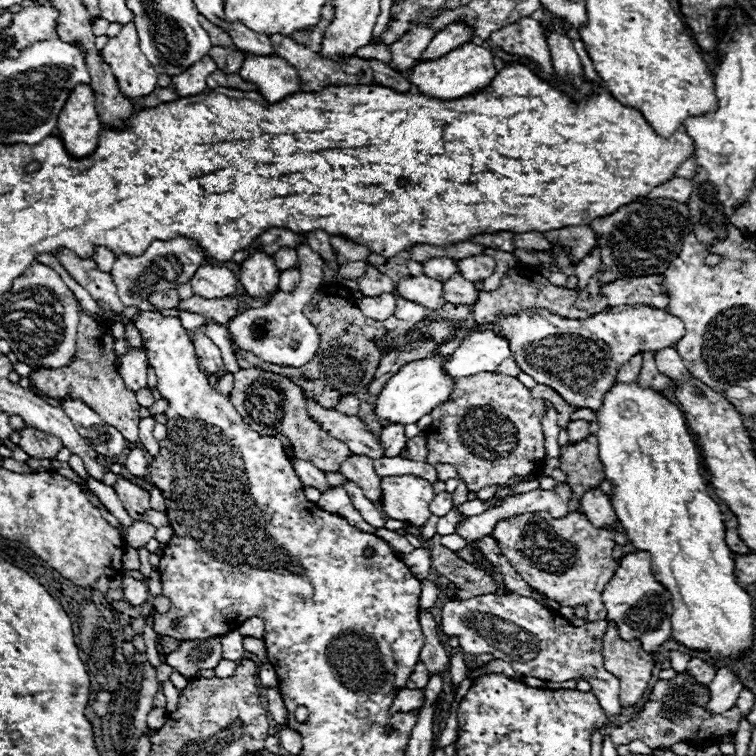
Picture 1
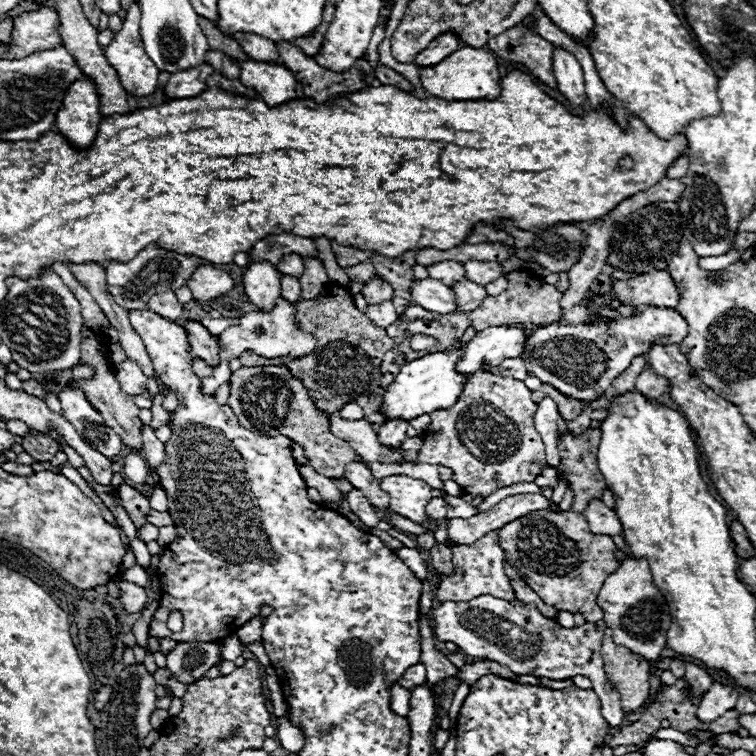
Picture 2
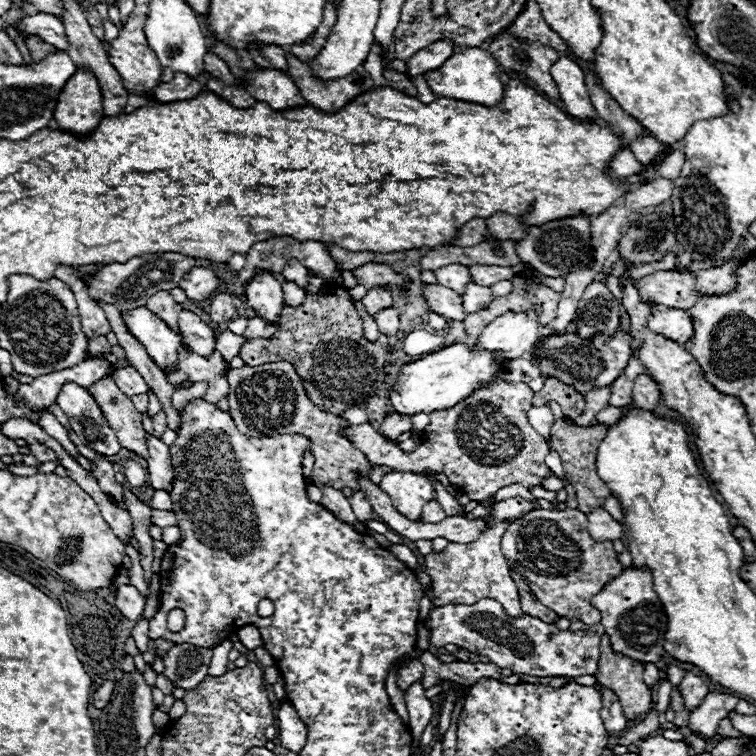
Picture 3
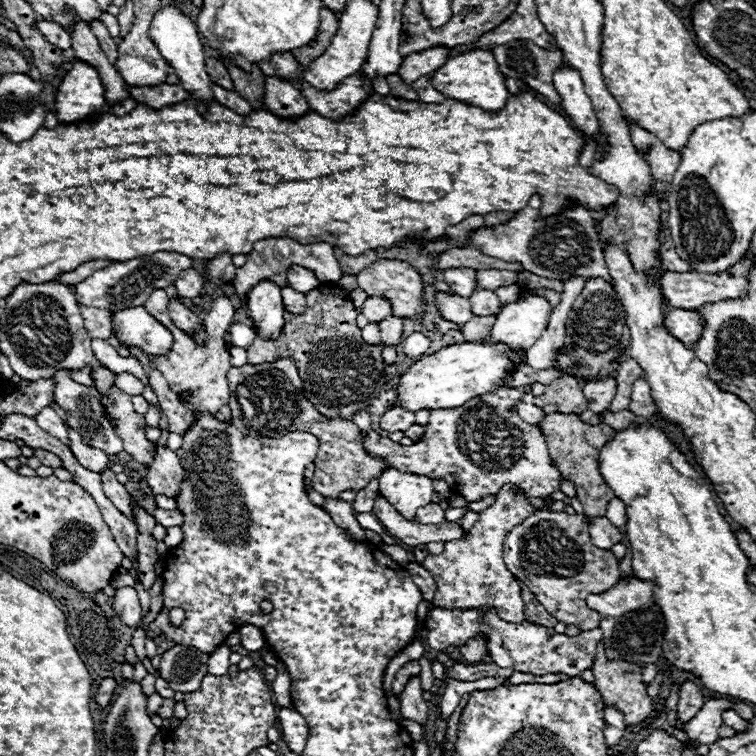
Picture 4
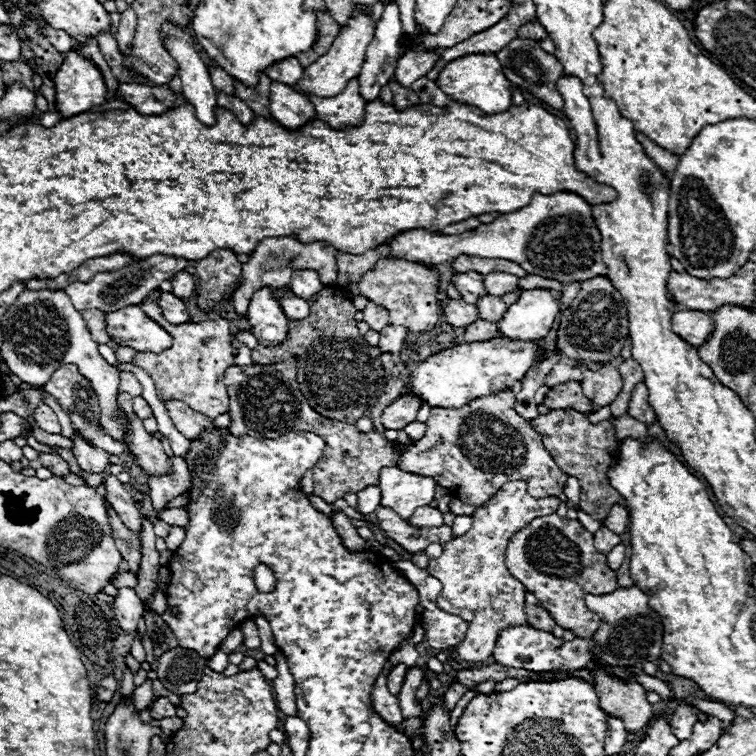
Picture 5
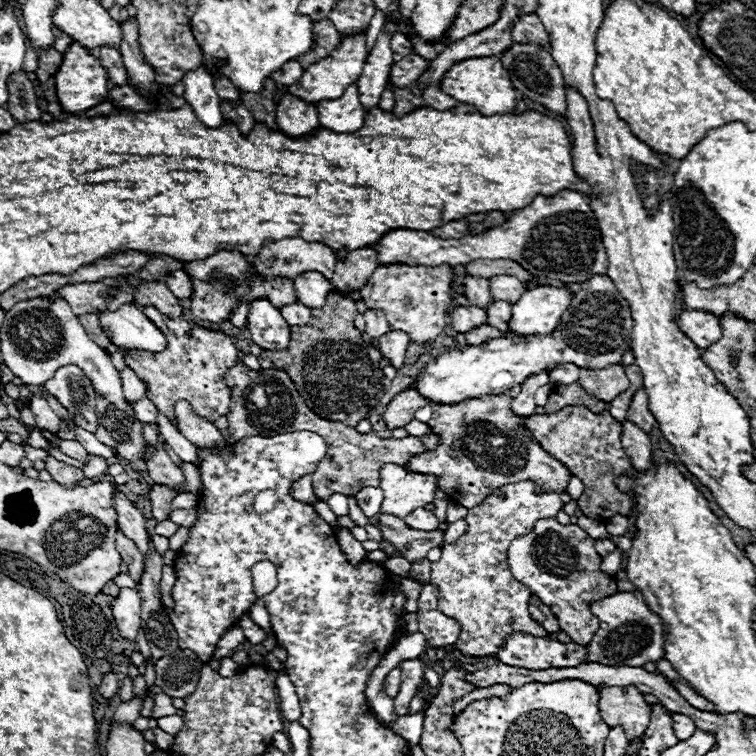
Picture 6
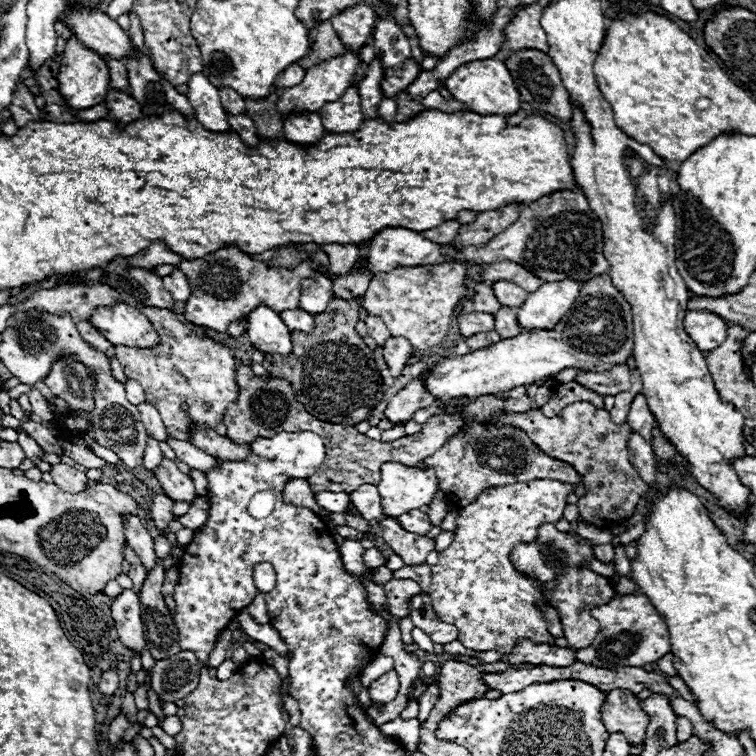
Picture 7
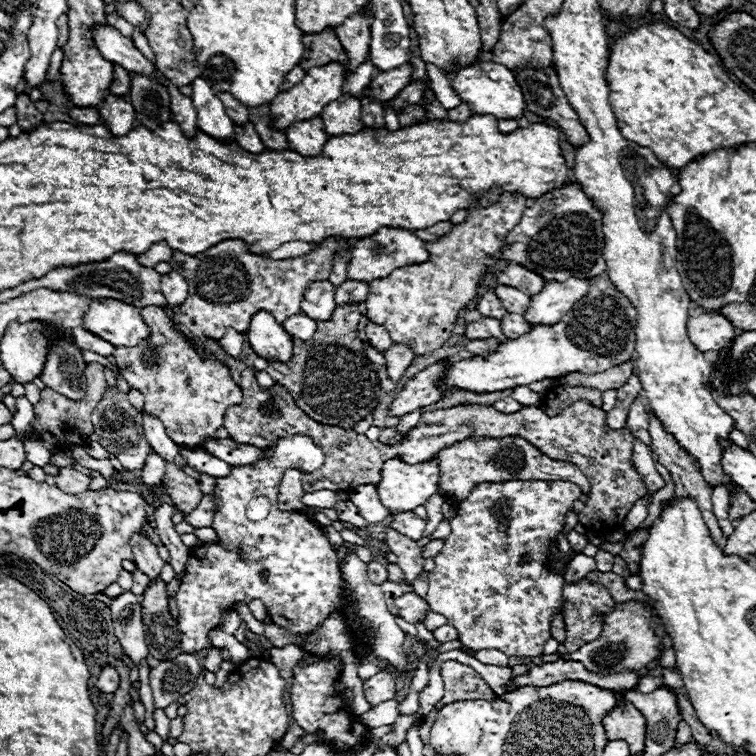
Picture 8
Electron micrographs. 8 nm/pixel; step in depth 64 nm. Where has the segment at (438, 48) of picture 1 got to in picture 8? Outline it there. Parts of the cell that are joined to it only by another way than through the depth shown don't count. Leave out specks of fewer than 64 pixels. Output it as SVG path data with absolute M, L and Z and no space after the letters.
M402 64L400 68L394 68L392 72L382 72L370 82L370 94L380 100L392 100L402 88L406 88L412 82L412 66Z

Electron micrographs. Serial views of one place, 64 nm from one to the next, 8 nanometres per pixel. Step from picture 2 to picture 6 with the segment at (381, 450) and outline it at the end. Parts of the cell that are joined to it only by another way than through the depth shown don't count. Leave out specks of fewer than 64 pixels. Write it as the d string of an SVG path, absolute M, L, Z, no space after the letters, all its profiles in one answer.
M504 394L482 396L480 400L464 400L464 404L458 406L434 404L434 414L428 426L438 436L438 448L412 456L406 468L412 472L432 472L432 476L438 478L438 488L444 490L456 504L462 504L466 508L474 508L476 504L482 504L482 500L490 496L492 490L520 480L534 480L536 492L564 492L572 474L564 464L560 464L538 444L532 432L524 428L522 418L512 412L510 404L512 398Z

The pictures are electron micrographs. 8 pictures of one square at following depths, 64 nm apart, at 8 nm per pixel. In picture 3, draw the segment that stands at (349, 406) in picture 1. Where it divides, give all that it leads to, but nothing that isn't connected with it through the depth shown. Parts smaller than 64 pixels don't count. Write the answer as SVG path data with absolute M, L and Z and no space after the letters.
M352 406L352 408L348 408L348 410L342 414L342 418L348 420L350 424L364 424L364 422L368 422L366 410L360 408L360 406Z

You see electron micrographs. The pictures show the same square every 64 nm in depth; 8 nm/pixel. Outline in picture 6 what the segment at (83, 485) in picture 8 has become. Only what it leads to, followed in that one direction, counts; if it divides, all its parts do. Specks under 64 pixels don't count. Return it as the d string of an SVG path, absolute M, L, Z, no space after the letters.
M48 456L44 460L44 464L46 464L46 470L52 474L52 478L56 482L64 484L64 486L76 486L76 482L84 478L84 474L82 474L80 468L74 468L70 464L64 464L64 462L60 462L60 460L52 458L52 456Z

